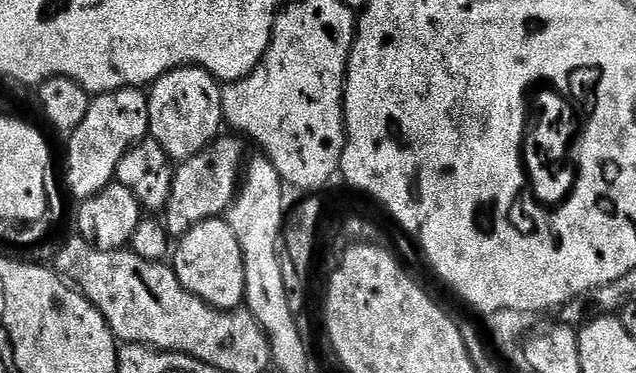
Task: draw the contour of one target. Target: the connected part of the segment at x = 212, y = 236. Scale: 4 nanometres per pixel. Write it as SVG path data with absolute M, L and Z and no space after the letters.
M223 217L200 222L174 246L174 269L182 288L198 296L216 310L238 310L244 306L246 292L246 268L242 260L242 248L238 236Z

